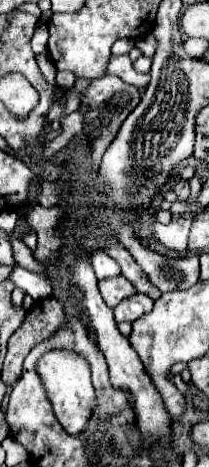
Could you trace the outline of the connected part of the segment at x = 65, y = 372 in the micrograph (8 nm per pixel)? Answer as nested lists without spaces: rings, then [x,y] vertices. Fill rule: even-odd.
[[[51,349],[37,361],[37,373],[45,387],[47,399],[57,413],[59,423],[67,429],[67,433],[77,435],[89,423],[95,405],[95,389],[89,381],[89,365],[87,361],[69,349]]]

